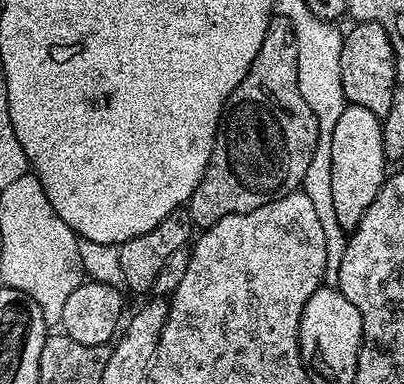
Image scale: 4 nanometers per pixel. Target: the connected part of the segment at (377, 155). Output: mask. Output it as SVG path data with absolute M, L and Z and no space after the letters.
M346 104L331 135L331 199L335 203L335 217L346 231L357 228L359 219L363 219L375 195L379 195L387 176L381 123L382 118L371 111L358 105Z

